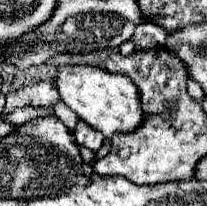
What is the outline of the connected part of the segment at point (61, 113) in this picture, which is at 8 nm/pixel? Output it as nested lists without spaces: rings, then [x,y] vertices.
[[[57,102],[57,104],[53,104],[53,106],[47,106],[45,110],[51,110],[51,112],[53,112],[69,130],[73,130],[75,124],[77,124],[77,120],[79,120],[79,116],[77,116],[71,108],[63,106],[63,102]]]

